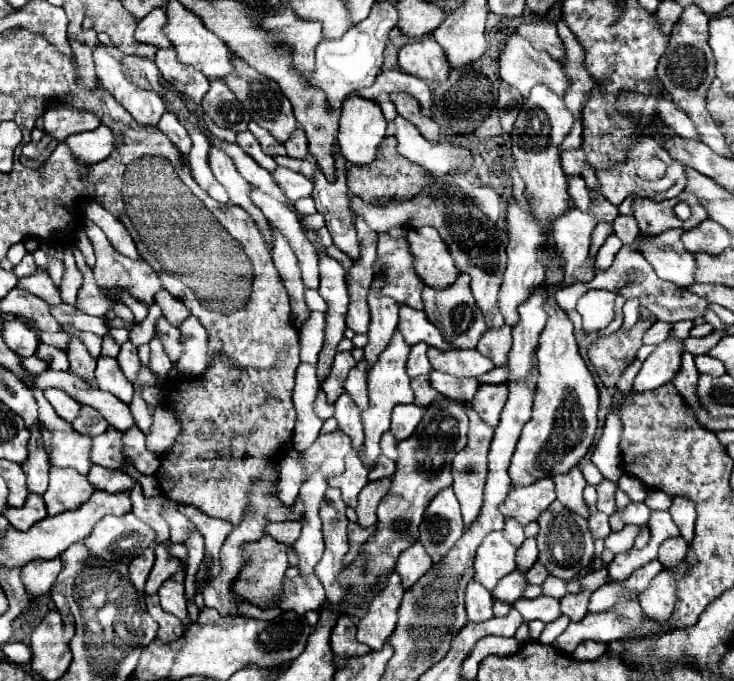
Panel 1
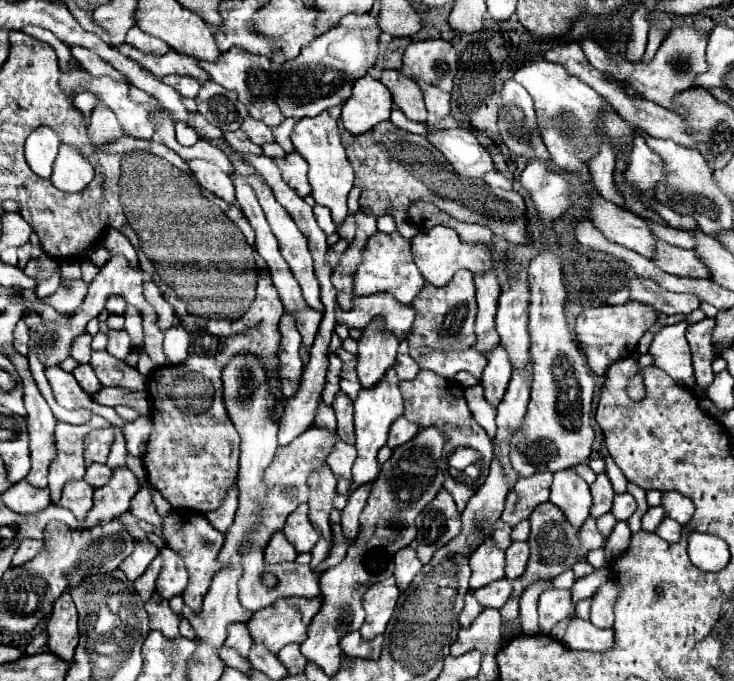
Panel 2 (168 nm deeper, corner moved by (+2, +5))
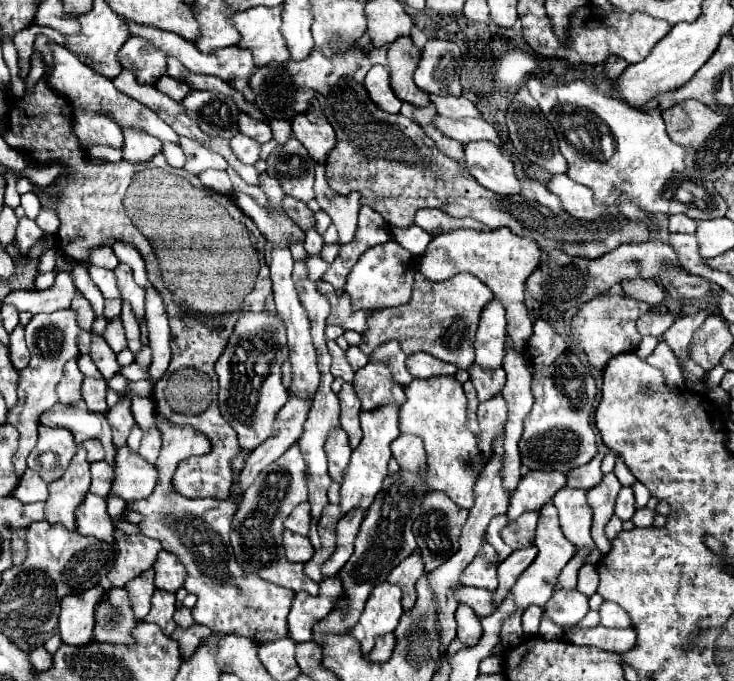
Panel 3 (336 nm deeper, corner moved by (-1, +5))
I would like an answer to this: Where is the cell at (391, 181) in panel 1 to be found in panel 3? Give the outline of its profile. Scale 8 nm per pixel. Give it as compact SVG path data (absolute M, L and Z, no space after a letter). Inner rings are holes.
M341 78L339 80L339 90L325 98L323 112L327 114L327 120L331 122L331 126L335 126L335 132L339 138L339 142L335 144L337 148L331 150L327 164L325 164L327 180L329 180L331 188L337 194L349 194L349 192L357 190L361 194L361 204L371 206L391 226L411 226L417 210L441 208L447 214L457 216L457 218L471 216L475 220L481 220L491 230L507 226L519 236L533 238L543 252L551 252L557 248L567 254L587 256L587 258L595 258L599 254L611 252L611 250L619 248L621 244L645 242L647 238L651 238L651 232L647 230L647 226L639 226L639 222L627 222L627 218L623 218L623 214L619 214L619 212L615 212L615 218L603 218L603 222L579 222L579 220L571 218L567 212L555 214L535 200L527 200L523 196L507 198L507 196L499 196L499 194L479 186L475 180L469 180L463 176L461 166L455 160L447 158L445 154L441 154L437 150L435 142L431 138L427 138L427 134L421 130L421 126L413 118L407 118L403 114L387 114L385 110L379 110L379 106L375 106L375 102L371 102L363 82L357 82L355 78Z

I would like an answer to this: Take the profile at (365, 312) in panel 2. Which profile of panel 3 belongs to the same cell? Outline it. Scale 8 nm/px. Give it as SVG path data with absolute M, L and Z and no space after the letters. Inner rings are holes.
M319 280L317 286L319 286L319 292L325 294L327 300L331 302L331 314L327 318L327 324L337 324L343 330L355 330L359 334L363 334L367 330L367 318L371 316L371 312L355 310L351 306L351 300L349 300L347 294L337 296L333 286L323 282L323 280Z

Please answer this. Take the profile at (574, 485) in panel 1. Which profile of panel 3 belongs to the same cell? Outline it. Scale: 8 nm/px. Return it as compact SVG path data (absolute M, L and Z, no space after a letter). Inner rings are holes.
M563 488L563 490L559 490L559 492L555 494L553 504L555 504L557 510L559 510L561 530L563 530L563 534L567 536L567 540L569 540L575 548L595 548L593 538L591 538L591 534L589 534L593 512L591 512L591 508L587 506L585 492L583 492L583 490L577 490L577 488Z

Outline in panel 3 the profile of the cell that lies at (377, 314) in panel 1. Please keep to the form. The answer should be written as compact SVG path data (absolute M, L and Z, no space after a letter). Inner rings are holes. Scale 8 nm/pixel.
M369 362L365 368L357 370L353 386L361 400L361 410L375 410L375 406L385 406L387 402L401 406L405 398L403 388L393 382L391 372L383 362Z

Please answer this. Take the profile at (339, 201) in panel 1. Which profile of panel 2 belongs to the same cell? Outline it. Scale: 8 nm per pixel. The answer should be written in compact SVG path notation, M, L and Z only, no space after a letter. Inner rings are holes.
M322 112L314 118L302 118L292 132L292 144L294 144L296 152L300 152L300 156L308 162L308 180L310 180L312 196L314 196L316 204L330 208L334 224L342 226L348 216L346 198L354 184L354 172L346 158L344 146L340 142L338 122L334 118L330 118L328 112Z

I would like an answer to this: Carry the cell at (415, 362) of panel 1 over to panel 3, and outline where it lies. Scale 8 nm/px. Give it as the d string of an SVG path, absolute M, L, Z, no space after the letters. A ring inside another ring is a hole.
M391 340L391 342L379 346L379 348L369 356L369 360L371 360L371 358L383 358L383 362L387 362L387 366L391 366L391 374L393 374L395 382L399 382L399 384L409 384L409 382L413 380L413 376L411 376L409 370L407 370L407 364L405 364L407 356L405 356L405 352L401 350L399 342L393 342L393 340Z

